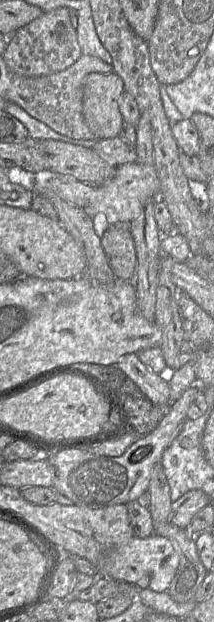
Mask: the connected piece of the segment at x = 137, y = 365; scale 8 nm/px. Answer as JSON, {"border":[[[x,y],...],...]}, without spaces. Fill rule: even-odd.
{"border":[[[138,353],[122,356],[115,364],[156,406],[169,407],[170,387],[165,375],[151,371],[140,359]]]}

